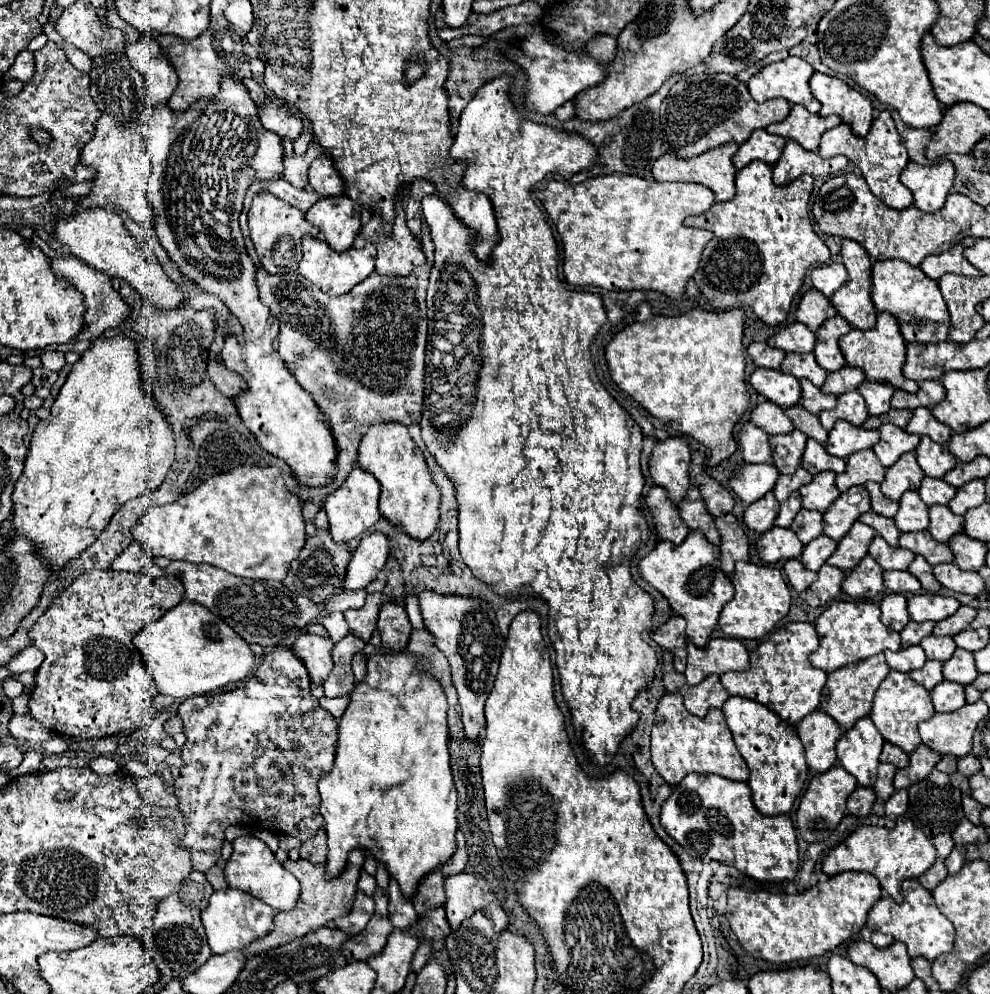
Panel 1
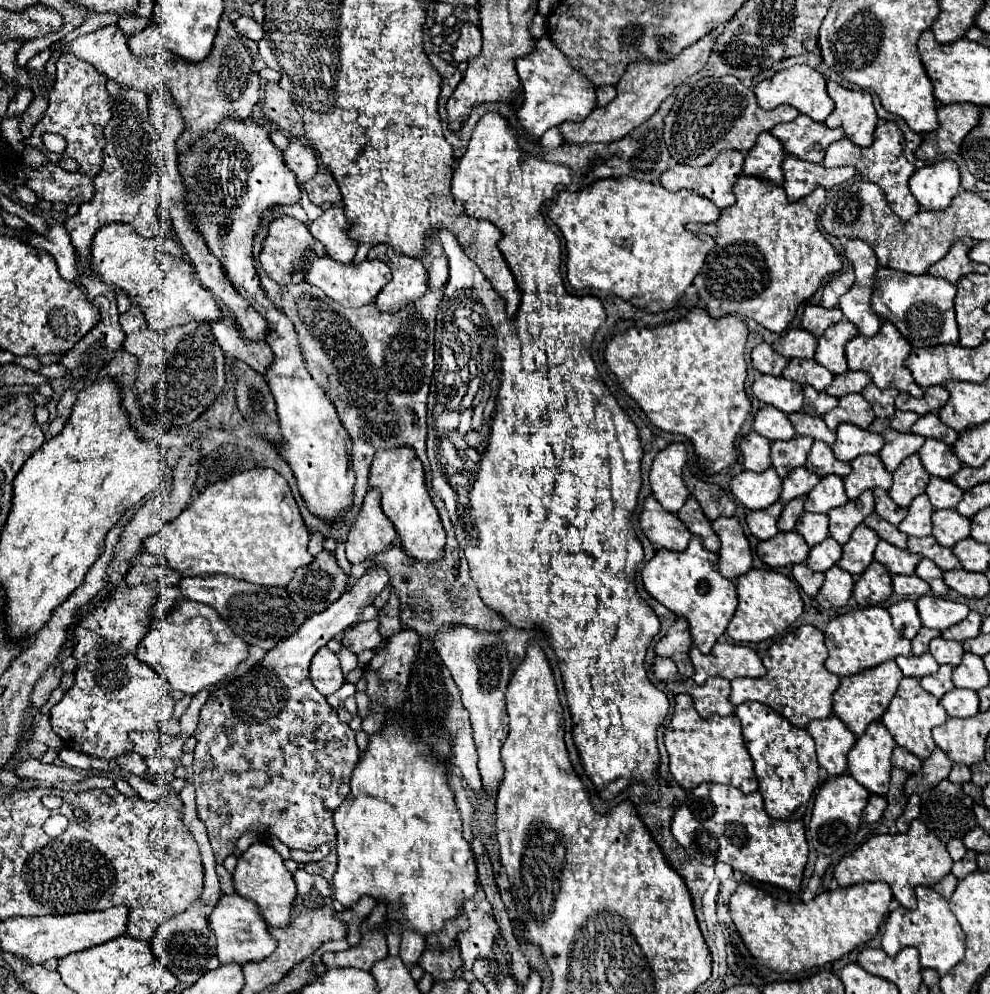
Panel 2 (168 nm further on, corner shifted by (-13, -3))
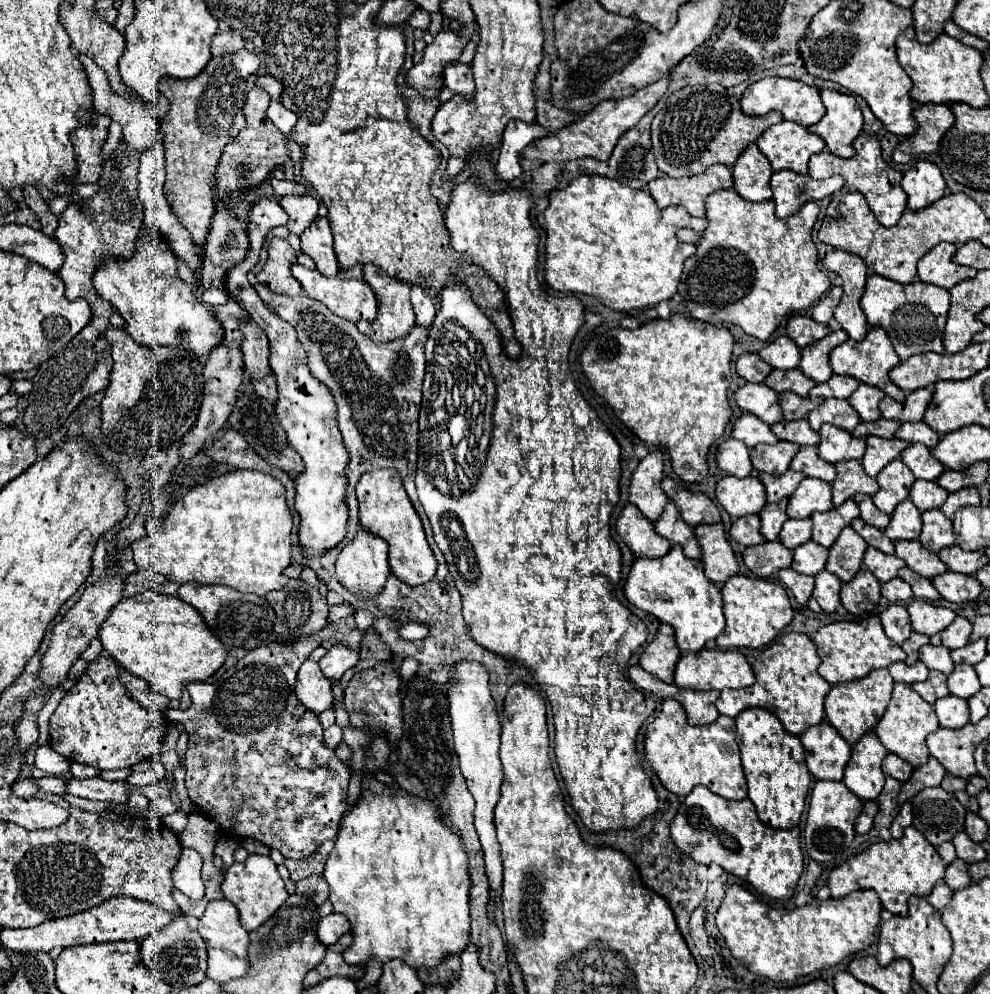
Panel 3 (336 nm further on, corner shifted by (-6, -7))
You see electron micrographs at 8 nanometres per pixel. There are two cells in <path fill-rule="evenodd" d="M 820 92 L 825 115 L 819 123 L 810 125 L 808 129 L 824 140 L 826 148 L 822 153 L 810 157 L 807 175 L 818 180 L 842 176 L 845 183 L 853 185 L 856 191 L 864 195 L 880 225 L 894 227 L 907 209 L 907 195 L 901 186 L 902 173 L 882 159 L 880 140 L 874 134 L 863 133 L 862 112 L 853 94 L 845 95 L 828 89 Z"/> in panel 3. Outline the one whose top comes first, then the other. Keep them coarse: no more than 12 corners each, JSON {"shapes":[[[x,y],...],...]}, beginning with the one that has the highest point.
{"shapes":[[[823,89],[825,115],[808,129],[825,150],[854,157],[863,116],[853,94]],[[860,132],[854,157],[810,157],[813,179],[840,175],[864,195],[880,225],[907,209],[902,173],[882,159],[880,140]]]}

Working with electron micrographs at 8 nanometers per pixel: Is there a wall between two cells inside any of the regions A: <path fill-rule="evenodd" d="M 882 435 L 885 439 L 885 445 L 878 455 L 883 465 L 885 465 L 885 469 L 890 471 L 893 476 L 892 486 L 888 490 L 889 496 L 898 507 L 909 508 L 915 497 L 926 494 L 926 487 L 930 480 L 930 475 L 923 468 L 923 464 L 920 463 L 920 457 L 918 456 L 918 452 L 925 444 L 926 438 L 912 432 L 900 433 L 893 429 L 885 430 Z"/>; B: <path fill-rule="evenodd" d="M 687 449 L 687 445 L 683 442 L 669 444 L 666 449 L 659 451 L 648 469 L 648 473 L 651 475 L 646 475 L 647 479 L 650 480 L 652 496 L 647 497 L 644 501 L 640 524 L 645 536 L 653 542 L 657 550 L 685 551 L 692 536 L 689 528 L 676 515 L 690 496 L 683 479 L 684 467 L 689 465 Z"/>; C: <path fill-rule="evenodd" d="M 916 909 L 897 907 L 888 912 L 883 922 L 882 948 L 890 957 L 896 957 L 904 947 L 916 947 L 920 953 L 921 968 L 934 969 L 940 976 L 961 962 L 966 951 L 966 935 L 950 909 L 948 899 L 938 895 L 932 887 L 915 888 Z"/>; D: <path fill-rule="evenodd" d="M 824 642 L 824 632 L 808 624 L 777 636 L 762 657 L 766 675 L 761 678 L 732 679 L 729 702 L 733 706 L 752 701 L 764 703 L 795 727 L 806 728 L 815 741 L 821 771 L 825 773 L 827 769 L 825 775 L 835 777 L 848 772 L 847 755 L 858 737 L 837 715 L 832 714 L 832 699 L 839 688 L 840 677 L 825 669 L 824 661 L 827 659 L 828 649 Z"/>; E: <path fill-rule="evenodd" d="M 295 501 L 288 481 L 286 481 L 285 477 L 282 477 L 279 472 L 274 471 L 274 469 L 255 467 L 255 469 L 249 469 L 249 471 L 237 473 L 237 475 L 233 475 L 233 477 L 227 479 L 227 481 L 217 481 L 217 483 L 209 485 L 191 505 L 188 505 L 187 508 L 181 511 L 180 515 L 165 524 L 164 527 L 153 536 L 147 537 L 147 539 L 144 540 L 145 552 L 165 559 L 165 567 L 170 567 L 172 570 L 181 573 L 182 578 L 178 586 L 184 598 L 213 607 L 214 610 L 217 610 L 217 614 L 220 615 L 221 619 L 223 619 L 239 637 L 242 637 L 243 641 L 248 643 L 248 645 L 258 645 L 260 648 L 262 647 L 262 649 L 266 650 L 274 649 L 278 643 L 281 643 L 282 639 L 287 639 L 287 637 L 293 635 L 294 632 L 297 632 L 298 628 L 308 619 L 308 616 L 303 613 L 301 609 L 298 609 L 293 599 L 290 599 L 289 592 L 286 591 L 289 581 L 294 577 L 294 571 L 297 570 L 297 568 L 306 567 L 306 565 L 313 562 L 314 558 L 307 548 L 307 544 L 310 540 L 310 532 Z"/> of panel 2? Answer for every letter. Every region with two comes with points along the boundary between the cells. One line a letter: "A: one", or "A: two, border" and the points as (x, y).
A: two, border (917, 454), (914, 453), (907, 456), (892, 471), (892, 474)
B: two, border (653, 495), (667, 510), (675, 514)
C: one
D: two, border (832, 714), (823, 718), (813, 719), (806, 725), (806, 728)
E: two, border (182, 576), (223, 573), (248, 582), (285, 588)

